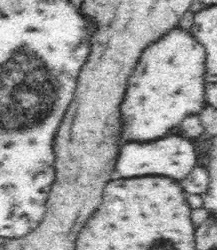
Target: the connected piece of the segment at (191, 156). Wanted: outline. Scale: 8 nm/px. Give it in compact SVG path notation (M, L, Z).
M167 135L163 139L141 143L141 141L125 142L119 151L117 159L117 173L119 177L141 177L141 175L165 175L175 181L185 179L191 170L197 166L197 152L195 145L183 135Z

